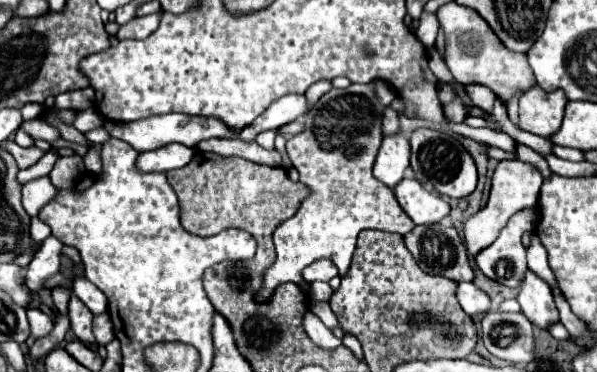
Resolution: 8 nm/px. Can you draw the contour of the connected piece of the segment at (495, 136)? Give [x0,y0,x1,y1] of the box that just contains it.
[446,120,516,152]

